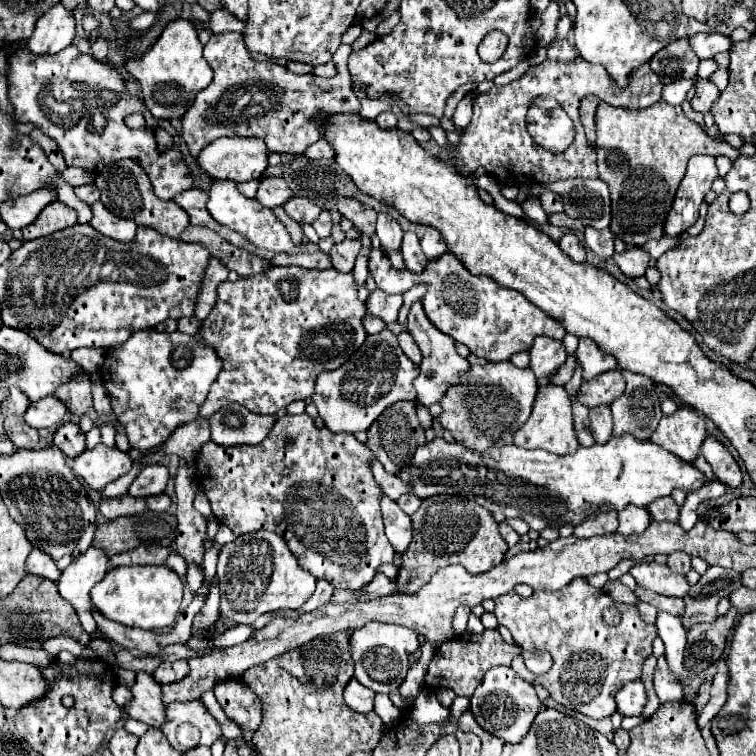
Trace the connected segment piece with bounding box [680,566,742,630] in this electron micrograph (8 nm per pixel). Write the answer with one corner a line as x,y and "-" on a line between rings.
710,566
708,572
698,580
696,586
690,588
688,596
684,596
684,614
682,626
688,630
698,622
712,622
718,618
716,606
722,596
728,596
736,588
740,588
740,572
732,572
730,568

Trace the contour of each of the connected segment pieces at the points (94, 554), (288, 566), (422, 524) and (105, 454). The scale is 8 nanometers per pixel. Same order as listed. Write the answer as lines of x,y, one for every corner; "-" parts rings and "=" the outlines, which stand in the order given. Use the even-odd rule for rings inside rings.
90,546
82,556
78,556
60,576
58,592
64,600
68,600
80,622
82,628
88,634
96,632
96,624
92,620
92,602
90,602
90,590
94,584
98,584
108,572
108,556
104,550
98,550
=
258,530
238,536
234,542
224,544
218,552
218,582
220,582
220,612
224,618
234,620
236,624
252,624
256,616
262,616
266,612
274,610
298,610
302,604
314,594
316,578
310,572
304,572
292,552
288,550
284,538
270,530
=
436,494
422,500
420,510
412,516
412,524
414,540
402,554
402,566
398,574
400,592
418,592
438,568
448,564
462,564
470,574
486,572
500,564
508,552
508,544
500,536
492,514
466,496
=
98,444
92,450
84,450
78,458
72,460
74,474
98,492
102,492
108,482
118,480
130,468
132,460
126,452
120,452
118,448
108,448
104,444

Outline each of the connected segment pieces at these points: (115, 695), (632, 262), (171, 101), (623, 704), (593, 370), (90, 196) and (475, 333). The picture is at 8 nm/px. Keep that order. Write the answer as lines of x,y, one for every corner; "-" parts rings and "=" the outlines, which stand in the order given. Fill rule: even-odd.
117,684
112,692
112,699
121,708
123,708
132,699
129,688
125,685
=
630,248
624,254
614,254
612,260
620,266
620,270
628,278
638,278
638,276
642,276
646,272
650,254
644,248
=
174,20
170,22
150,52
140,60
130,60
126,64
128,72
138,78
144,94
144,104
152,112
154,118
176,120
184,114
184,108
192,104
196,92
204,90
212,82
212,68
202,58
202,44
198,40
196,28
190,20
=
640,680
628,682
616,694
616,708
622,716
640,716
644,704
646,704
646,690
=
580,338
576,358
582,366
582,378
584,380
592,380
592,378
596,378
608,370
616,370
616,358
600,352
596,348
596,344
592,344
592,340
=
84,184
84,186
76,186
74,188
74,192
76,192
76,196
80,198
80,200
84,200
86,204
94,204
96,200
100,200
100,190
96,188
96,184
=
372,250
368,256
368,270
376,280
376,286
387,294
403,294
418,282
426,282
428,292
424,296
424,310
430,322
456,342
466,344
478,358
488,362
510,360
512,354
526,352
532,348
536,336
562,340
566,334
556,320
528,302
520,292
502,288
488,276
472,276
450,252
428,264
426,270
416,276
406,270
396,270
384,252

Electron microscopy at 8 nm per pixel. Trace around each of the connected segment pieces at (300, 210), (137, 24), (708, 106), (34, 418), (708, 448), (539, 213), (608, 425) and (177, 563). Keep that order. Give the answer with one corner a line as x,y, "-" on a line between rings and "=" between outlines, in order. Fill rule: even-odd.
292,196
286,204
284,210
296,220
296,222
312,222
316,220
316,216
320,214
320,208
316,204
312,204
308,198
300,198
300,196
=
142,12
140,16
136,16
132,22
130,22
130,28
134,30
134,32
142,32
142,30
148,30
150,26
152,26
152,22
154,22
154,12
=
696,80
696,94
692,98
692,110
706,114
712,110
714,102
718,100
720,90
710,82
710,80
=
48,396
44,400
38,400
36,404
30,404
28,412
24,414
24,420
36,430
54,428
54,426
58,428
64,420
64,414
66,414
64,404
60,404
56,396
=
708,436
702,444
702,454
708,460
708,464
712,466
714,476
722,484
726,484
730,488
740,486
740,482
742,482
740,466
736,464
736,460
732,458
732,454
728,452
728,448
722,442
718,442
714,436
=
526,198
520,206
524,208
526,216
528,216
532,222
536,222
536,224
548,224
548,216
546,216
546,212
542,210
538,198
=
602,404
600,408
590,410
590,432
596,444
606,444
612,436
612,414
610,406
=
172,552
170,556
168,556
168,560
166,560
166,566
170,566
178,576
184,576
186,574
186,562
184,562
184,558
180,558
176,552

